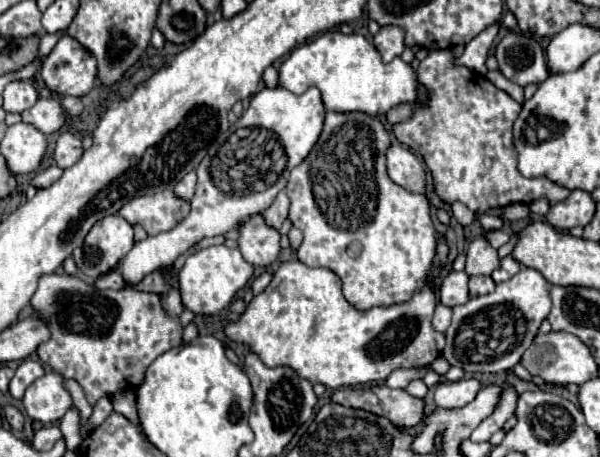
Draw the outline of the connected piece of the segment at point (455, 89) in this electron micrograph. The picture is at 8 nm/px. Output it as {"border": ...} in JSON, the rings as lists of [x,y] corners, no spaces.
{"border":[[[449,49],[429,51],[429,57],[417,69],[419,99],[413,103],[413,115],[393,125],[395,137],[425,159],[437,195],[445,203],[461,201],[471,211],[533,203],[537,199],[547,199],[551,205],[563,201],[571,193],[569,189],[555,185],[547,177],[527,179],[517,171],[511,129],[521,105],[477,71],[451,63]]]}

